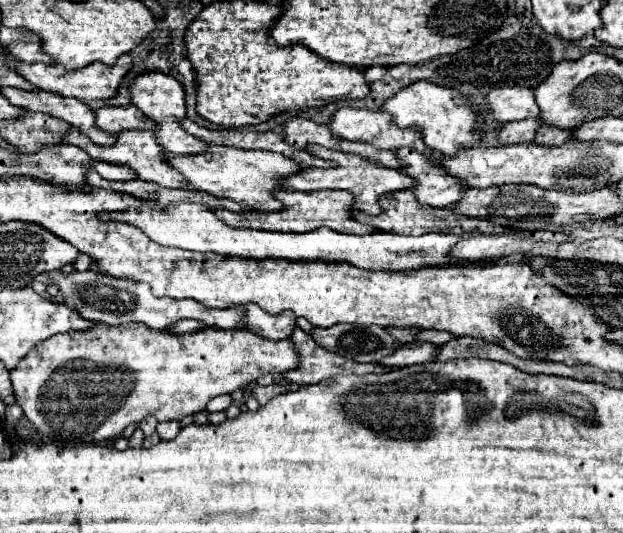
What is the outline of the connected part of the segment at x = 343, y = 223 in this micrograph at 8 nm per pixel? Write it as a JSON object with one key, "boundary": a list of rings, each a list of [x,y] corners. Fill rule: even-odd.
{"boundary":[[[277,190],[275,198],[283,200],[285,210],[281,212],[251,212],[251,214],[235,214],[227,210],[215,210],[217,218],[223,220],[229,226],[239,228],[257,228],[257,230],[269,230],[269,232],[309,232],[317,230],[321,226],[327,226],[331,230],[337,230],[341,234],[369,234],[373,226],[361,224],[353,216],[353,196],[343,190],[321,190],[321,192],[289,192],[289,190]]]}

